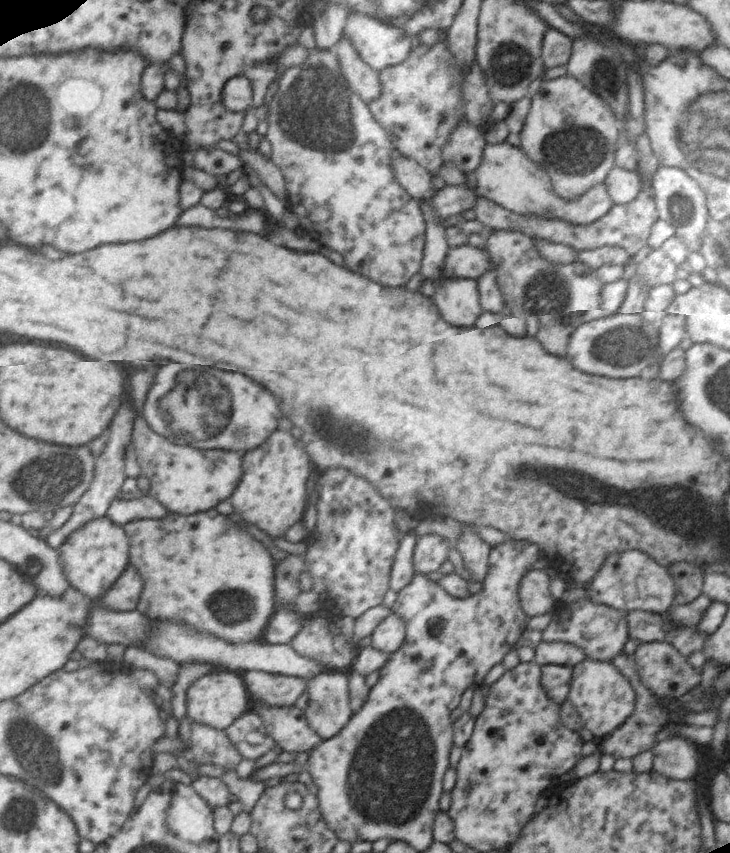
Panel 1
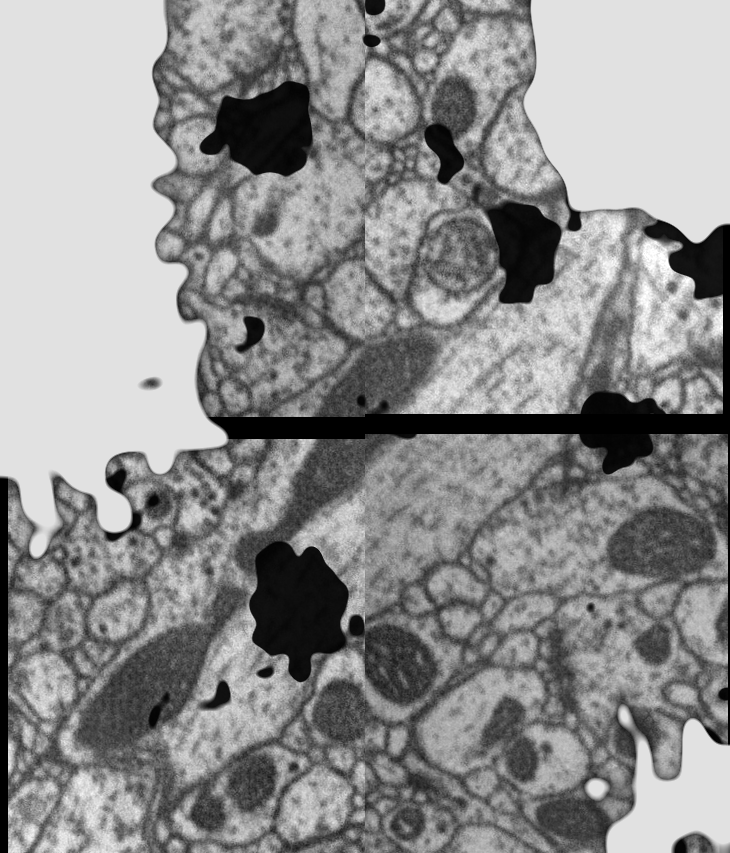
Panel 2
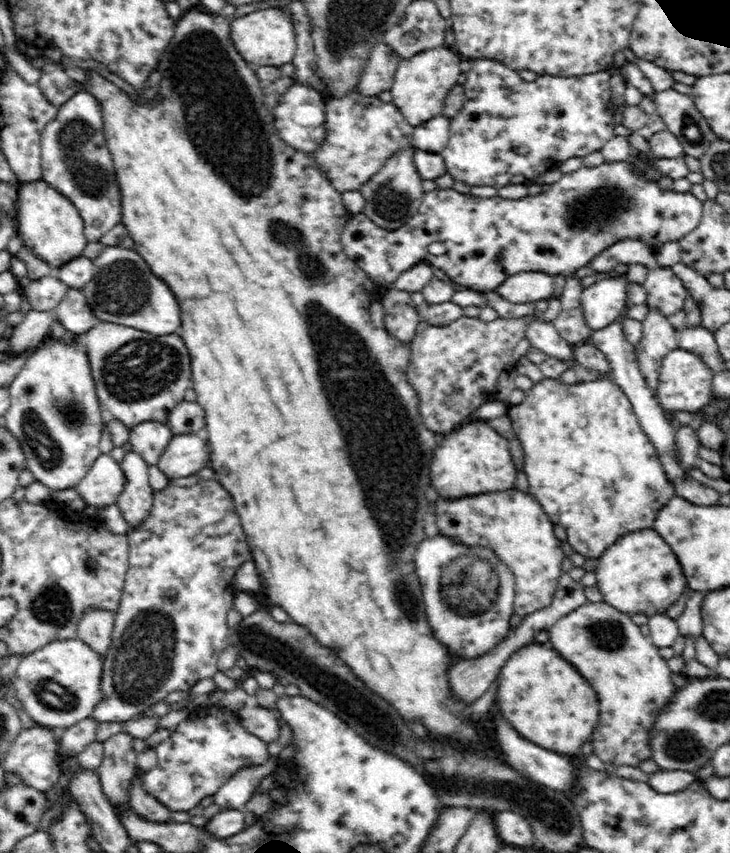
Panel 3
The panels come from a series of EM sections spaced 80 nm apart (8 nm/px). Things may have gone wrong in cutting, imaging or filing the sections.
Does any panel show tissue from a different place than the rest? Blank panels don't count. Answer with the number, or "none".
none

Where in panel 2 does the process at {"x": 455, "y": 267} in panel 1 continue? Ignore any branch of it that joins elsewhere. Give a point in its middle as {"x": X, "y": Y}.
{"x": 457, "y": 621}

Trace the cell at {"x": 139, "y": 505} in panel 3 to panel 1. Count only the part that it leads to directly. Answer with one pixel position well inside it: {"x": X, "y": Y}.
{"x": 416, "y": 180}

